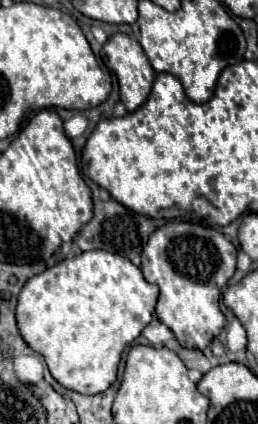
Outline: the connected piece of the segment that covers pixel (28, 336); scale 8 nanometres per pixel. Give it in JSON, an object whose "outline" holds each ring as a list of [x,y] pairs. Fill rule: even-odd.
{"outline":[[[89,250],[75,258],[61,260],[25,282],[17,302],[17,326],[27,346],[45,358],[53,378],[61,386],[79,394],[99,394],[115,382],[123,348],[151,322],[157,296],[159,286],[149,284],[141,270],[125,256],[105,250]]]}

